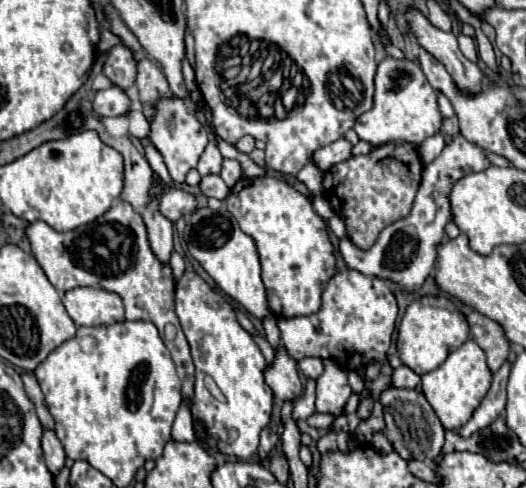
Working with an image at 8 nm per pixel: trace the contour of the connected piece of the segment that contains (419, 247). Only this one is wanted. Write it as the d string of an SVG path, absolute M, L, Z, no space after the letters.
M463 135L453 137L443 153L431 161L429 165L423 167L423 177L419 185L419 193L415 197L415 203L411 207L411 213L391 225L387 225L377 241L367 249L355 247L349 239L341 239L339 251L345 259L345 263L351 269L359 269L367 277L379 277L379 279L389 279L395 283L399 289L407 293L415 293L421 289L423 281L427 275L433 271L435 257L437 257L437 243L443 241L445 237L445 223L451 221L451 209L449 209L449 191L461 175L467 175L469 171L483 171L491 163L485 159L485 151L473 143L469 143Z

